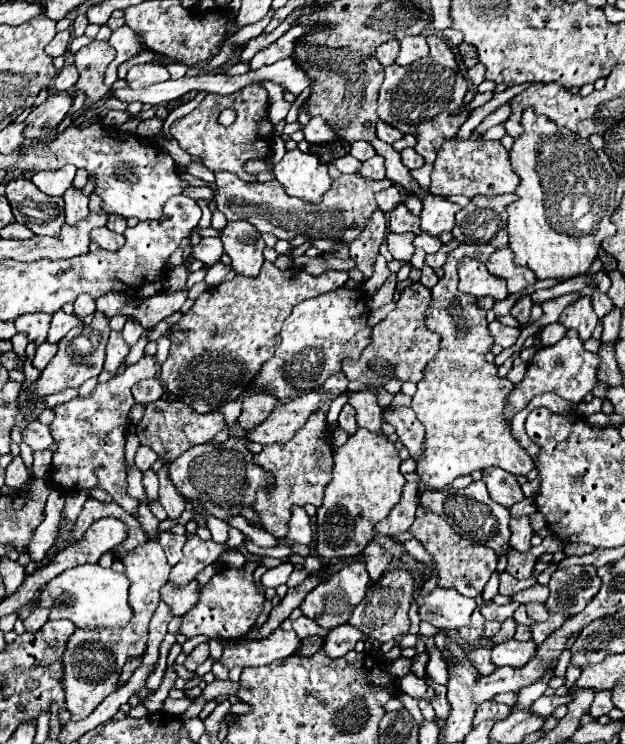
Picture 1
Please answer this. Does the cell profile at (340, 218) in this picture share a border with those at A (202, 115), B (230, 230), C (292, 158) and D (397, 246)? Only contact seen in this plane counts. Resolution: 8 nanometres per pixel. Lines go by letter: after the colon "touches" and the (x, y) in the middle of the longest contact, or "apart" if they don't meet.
A: touches (236, 175)
B: touches (247, 220)
C: touches (299, 197)
D: apart

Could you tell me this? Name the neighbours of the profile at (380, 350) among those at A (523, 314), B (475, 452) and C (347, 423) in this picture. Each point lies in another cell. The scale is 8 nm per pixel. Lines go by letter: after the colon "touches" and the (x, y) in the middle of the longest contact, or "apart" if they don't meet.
A: apart
B: touches (432, 331)
C: apart

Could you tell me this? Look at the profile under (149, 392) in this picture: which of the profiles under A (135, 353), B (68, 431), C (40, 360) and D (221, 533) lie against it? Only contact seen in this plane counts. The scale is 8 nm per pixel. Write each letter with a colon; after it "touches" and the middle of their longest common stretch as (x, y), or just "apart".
A: apart
B: touches (135, 383)
C: apart
D: apart

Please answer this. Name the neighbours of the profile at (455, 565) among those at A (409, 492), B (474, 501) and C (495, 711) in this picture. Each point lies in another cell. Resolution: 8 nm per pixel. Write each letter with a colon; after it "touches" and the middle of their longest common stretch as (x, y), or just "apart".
A: touches (414, 517)
B: touches (457, 532)
C: apart

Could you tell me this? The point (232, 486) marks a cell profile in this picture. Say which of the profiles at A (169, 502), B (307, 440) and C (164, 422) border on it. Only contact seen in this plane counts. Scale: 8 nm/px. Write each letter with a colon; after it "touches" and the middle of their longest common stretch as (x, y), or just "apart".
A: touches (174, 486)
B: touches (273, 479)
C: touches (188, 448)

